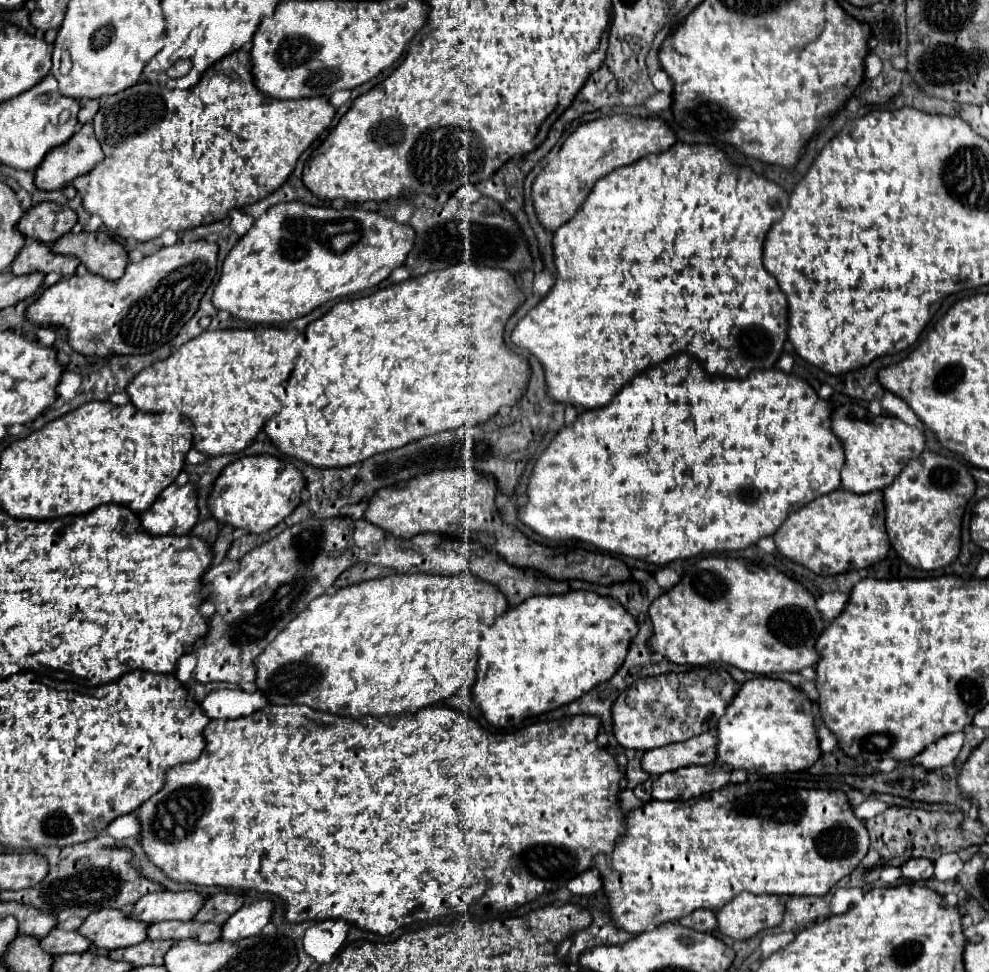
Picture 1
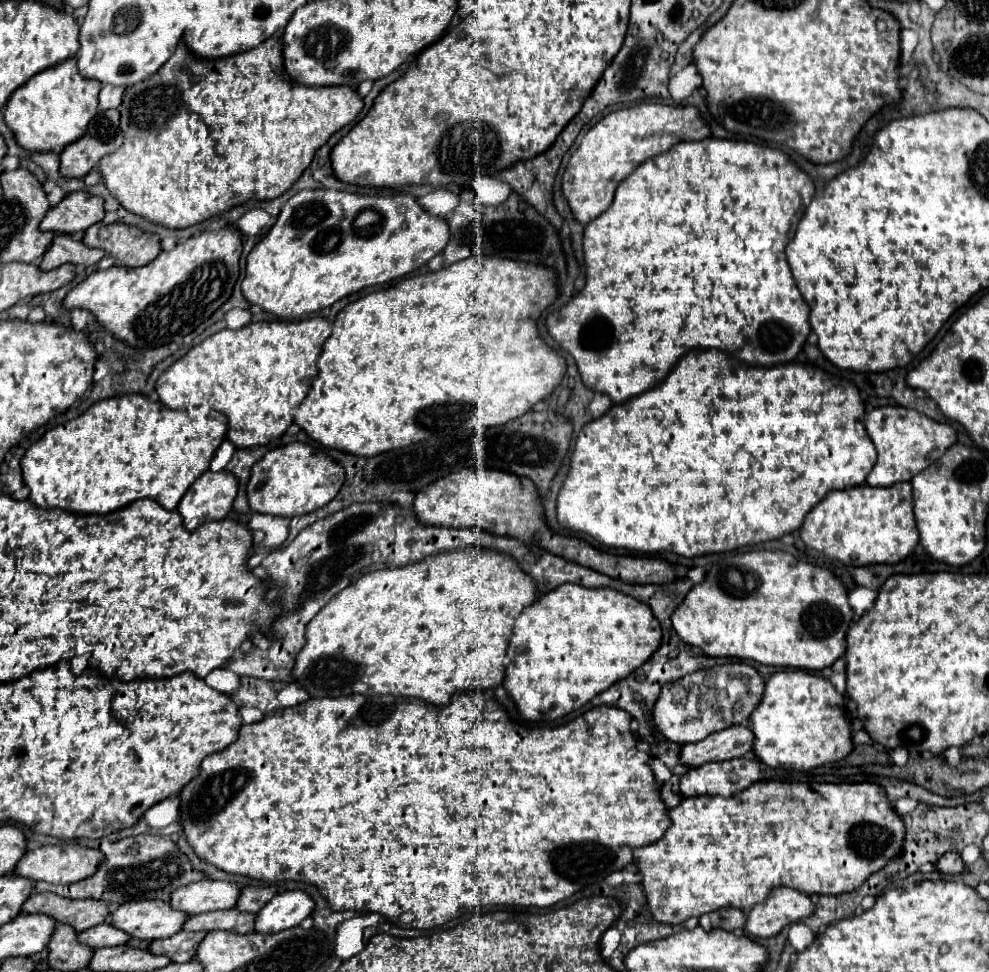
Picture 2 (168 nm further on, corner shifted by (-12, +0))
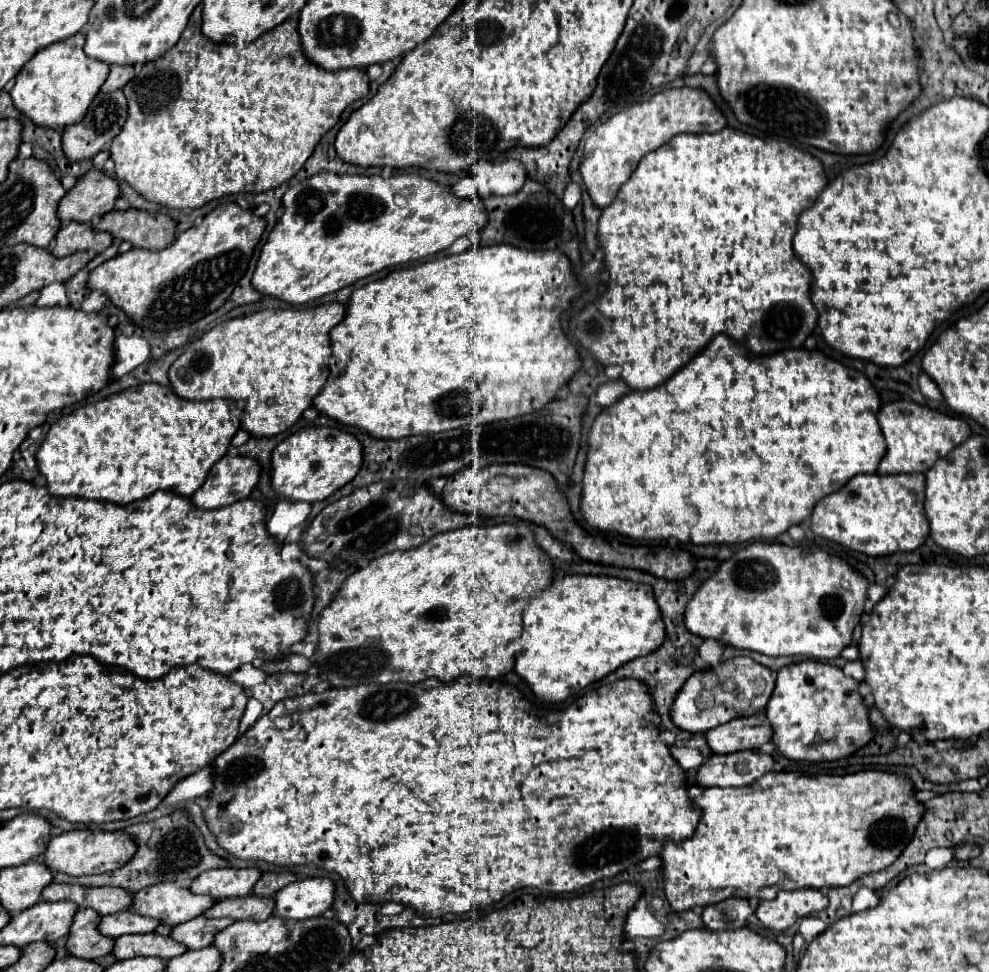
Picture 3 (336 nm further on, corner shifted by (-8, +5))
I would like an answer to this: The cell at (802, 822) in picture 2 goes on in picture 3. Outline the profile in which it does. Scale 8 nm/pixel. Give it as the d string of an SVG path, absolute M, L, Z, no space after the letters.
M798 771L790 773L766 773L756 783L748 787L738 789L706 789L700 797L692 799L692 805L702 811L702 817L698 821L698 827L692 837L684 839L682 843L674 843L672 839L664 841L664 847L660 849L662 859L662 875L664 875L664 893L674 911L688 911L694 907L706 907L720 901L726 901L730 897L740 899L772 899L778 891L792 891L792 889L822 889L822 887L846 887L854 883L864 873L876 873L888 865L894 863L894 859L900 855L900 851L908 845L908 839L912 837L912 831L922 815L922 805L914 799L914 789L908 777L894 775L894 773L882 773L882 771L862 771L854 775L802 775Z

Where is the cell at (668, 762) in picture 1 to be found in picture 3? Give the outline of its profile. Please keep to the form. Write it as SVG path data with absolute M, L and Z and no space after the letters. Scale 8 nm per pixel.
M764 713L752 717L738 717L718 725L706 733L706 741L714 753L736 753L744 749L758 749L768 743L772 729Z

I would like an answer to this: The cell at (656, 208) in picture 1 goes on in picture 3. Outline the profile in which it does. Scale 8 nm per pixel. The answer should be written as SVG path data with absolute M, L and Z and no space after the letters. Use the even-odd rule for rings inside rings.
M722 129L718 133L680 133L672 137L666 145L660 149L648 153L642 157L638 163L636 171L630 175L630 179L620 187L616 199L602 209L602 215L598 219L598 247L604 253L604 267L610 275L610 281L606 283L606 291L600 293L600 297L592 303L588 303L582 311L578 311L570 319L570 331L578 339L578 343L590 351L596 363L608 367L610 363L622 363L622 375L620 379L630 387L630 389L652 389L664 381L668 381L680 367L684 367L694 355L698 355L718 333L724 333L732 339L736 339L740 345L744 345L748 351L754 355L768 355L768 353L778 353L784 349L792 347L802 347L804 343L804 331L806 337L812 333L818 321L818 311L814 309L810 301L810 271L804 267L796 255L792 261L792 237L796 233L796 221L804 209L808 209L820 191L826 187L826 175L822 171L822 165L818 159L812 155L804 153L802 149L788 145L784 141L774 141L773 139L762 139L752 137L748 133L736 131L736 129ZM600 317L610 317L612 319L612 329L608 333L600 331Z

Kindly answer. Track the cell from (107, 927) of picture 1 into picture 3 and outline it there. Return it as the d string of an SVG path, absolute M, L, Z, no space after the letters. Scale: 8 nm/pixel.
M158 883L156 887L146 887L146 889L138 891L132 897L132 907L130 909L138 915L158 919L162 925L176 927L184 921L190 921L190 919L202 915L212 903L216 903L216 899L208 899L208 895L192 895L188 889L176 887L174 883Z

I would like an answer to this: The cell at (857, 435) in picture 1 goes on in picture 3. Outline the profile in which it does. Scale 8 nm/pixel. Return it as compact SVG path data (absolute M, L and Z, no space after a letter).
M892 401L878 411L878 425L886 441L886 455L878 465L878 475L924 473L936 459L948 455L952 447L970 437L970 427L962 417L950 417L912 401Z

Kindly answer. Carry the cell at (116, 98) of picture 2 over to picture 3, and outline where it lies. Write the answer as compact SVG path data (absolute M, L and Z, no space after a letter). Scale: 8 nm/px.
M110 67L110 75L104 81L102 91L104 93L112 93L112 91L122 89L132 79L132 75L134 75L134 69L132 67Z

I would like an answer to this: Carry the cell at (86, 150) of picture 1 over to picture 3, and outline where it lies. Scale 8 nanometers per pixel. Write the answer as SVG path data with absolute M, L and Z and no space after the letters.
M100 91L94 97L94 101L90 103L86 117L80 123L64 129L64 133L62 133L62 151L64 151L66 159L72 161L72 163L84 161L84 159L92 159L96 153L100 153L120 133L124 121L126 121L126 99L124 99L124 93L122 91L114 91L114 93L104 95Z

